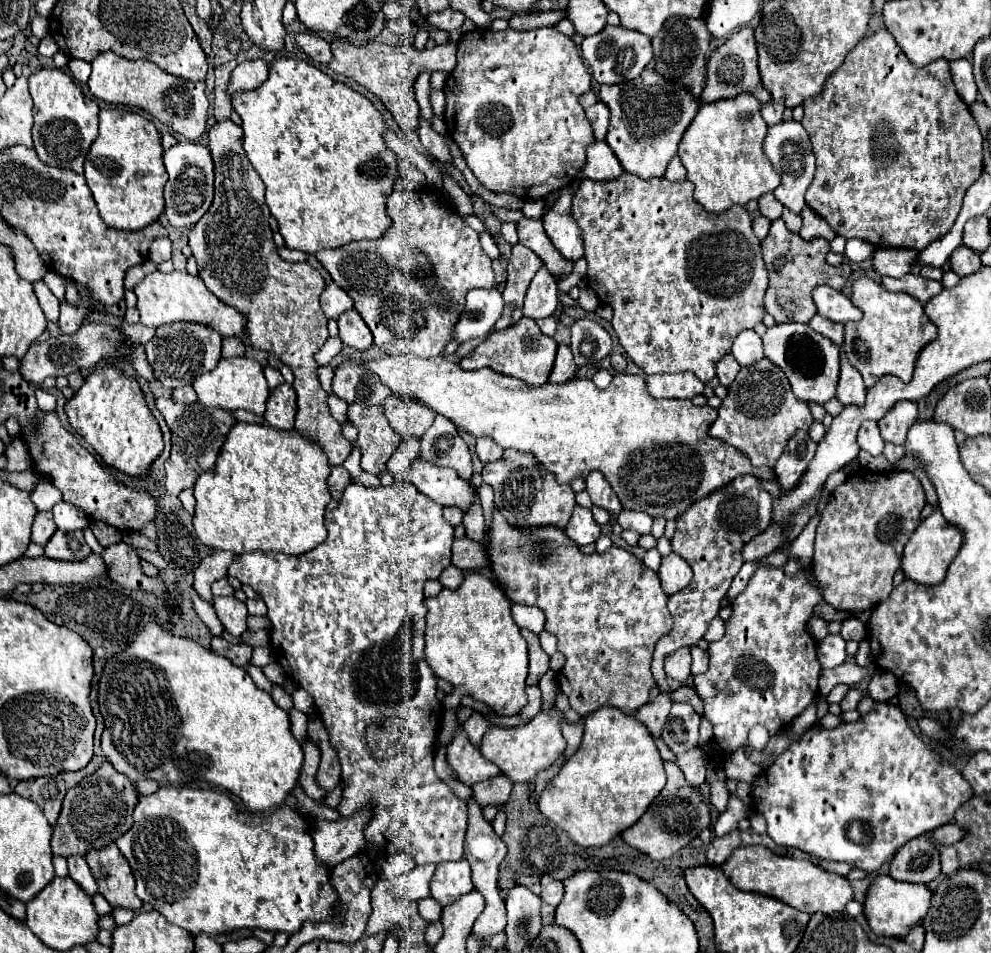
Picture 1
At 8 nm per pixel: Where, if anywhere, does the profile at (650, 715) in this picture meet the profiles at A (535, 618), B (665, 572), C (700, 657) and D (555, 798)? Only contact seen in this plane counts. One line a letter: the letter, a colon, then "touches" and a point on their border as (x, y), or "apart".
A: apart
B: apart
C: apart
D: touches (645, 726)

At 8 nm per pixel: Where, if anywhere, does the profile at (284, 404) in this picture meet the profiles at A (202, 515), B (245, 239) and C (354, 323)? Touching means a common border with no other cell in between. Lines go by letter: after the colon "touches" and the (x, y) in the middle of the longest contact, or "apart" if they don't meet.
A: touches (277, 428)
B: touches (296, 405)
C: apart

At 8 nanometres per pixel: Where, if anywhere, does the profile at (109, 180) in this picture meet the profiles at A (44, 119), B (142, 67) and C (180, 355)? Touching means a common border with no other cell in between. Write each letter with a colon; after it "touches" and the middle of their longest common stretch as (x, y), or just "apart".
A: touches (93, 142)
B: touches (131, 108)
C: apart

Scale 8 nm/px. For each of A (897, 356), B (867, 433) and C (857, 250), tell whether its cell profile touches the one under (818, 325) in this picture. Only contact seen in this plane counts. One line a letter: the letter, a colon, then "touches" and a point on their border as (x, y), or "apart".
A: touches (843, 335)
B: apart
C: apart

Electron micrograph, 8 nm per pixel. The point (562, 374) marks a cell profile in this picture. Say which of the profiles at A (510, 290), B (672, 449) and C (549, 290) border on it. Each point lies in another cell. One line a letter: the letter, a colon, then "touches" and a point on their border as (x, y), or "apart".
A: apart
B: touches (561, 382)
C: apart

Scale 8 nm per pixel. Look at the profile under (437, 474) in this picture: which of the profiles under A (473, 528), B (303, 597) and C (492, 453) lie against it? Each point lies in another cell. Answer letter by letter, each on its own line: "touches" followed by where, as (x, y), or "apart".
A: touches (470, 505)
B: touches (426, 495)
C: apart

